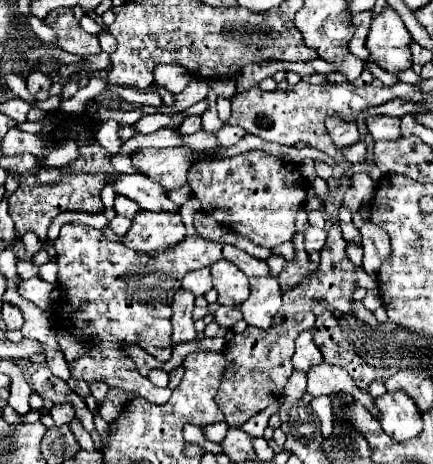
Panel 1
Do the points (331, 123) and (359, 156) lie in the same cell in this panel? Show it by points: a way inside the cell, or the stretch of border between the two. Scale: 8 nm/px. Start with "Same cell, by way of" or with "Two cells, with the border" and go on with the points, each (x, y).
Two cells, with the border (340, 154), (343, 153), (343, 150), (349, 148), (349, 146), (355, 144), (355, 142), (358, 142), (361, 138)

